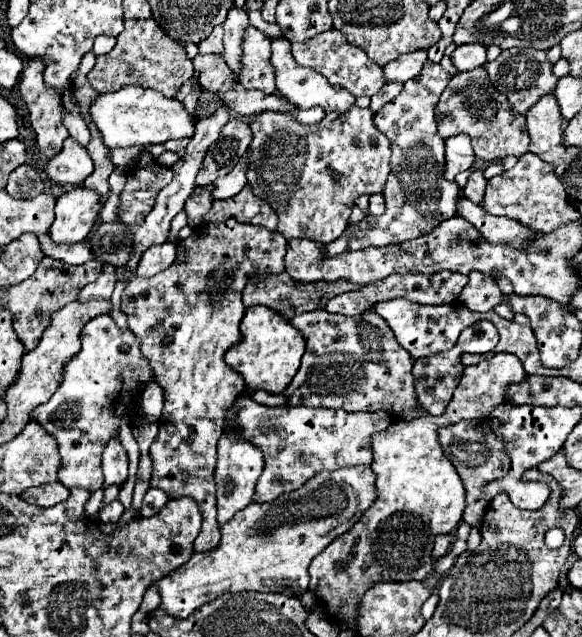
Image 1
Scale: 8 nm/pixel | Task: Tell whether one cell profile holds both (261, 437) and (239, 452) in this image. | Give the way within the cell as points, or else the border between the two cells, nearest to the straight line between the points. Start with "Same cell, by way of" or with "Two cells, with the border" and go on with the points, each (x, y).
Two cells, with the border (235, 429), (236, 433), (245, 442), (250, 442), (258, 447), (264, 458), (264, 468), (262, 475), (260, 475), (256, 483), (253, 502)

